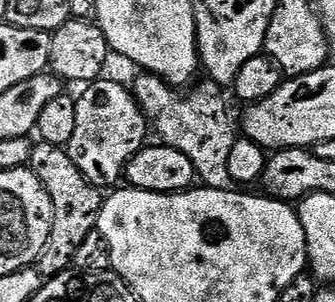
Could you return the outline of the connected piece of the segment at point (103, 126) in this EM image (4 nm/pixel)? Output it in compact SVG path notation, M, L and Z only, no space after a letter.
M100 79L90 82L84 88L87 90L75 97L77 128L73 131L73 139L69 139L69 143L65 147L69 159L73 159L73 163L77 163L77 171L81 171L81 175L85 175L85 179L89 179L89 183L93 183L101 191L106 190L106 185L115 187L124 180L127 164L133 159L133 155L137 155L137 151L143 148L148 140L147 133L149 135L147 118L139 108L132 90L126 84L125 86L118 85L115 81L107 80Z

